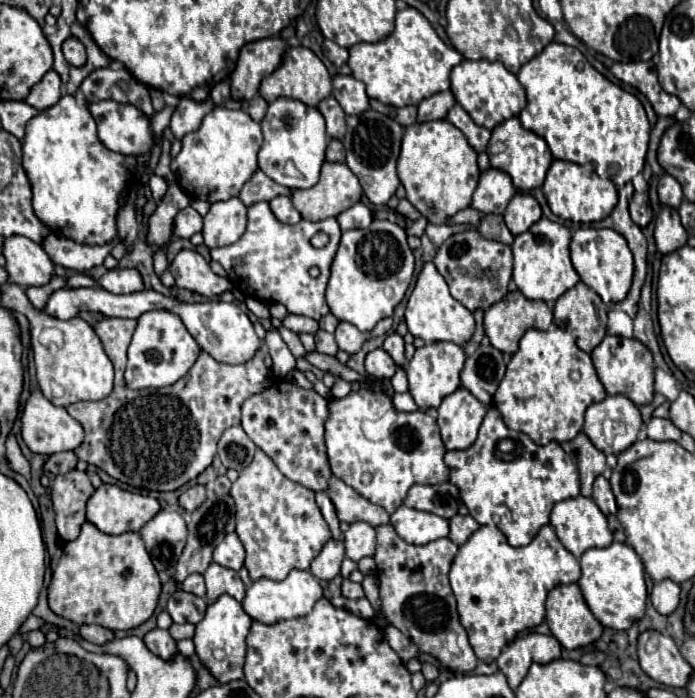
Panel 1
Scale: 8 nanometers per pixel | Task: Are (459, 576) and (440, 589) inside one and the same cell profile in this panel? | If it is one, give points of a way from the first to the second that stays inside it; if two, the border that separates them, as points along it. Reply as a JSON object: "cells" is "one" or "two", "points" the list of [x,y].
{"cells":"two","points":[[459,546],[449,570],[449,582],[456,598],[460,623],[469,635],[470,645],[478,660]]}

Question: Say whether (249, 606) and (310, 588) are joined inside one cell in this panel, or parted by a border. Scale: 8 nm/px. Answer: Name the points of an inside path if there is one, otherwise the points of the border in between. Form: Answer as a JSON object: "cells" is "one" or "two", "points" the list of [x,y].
{"cells":"one","points":[[274,595]]}

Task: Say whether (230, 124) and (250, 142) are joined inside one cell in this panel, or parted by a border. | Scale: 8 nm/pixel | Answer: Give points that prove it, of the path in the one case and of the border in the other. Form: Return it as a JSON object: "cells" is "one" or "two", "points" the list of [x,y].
{"cells":"one","points":[[240,133]]}

